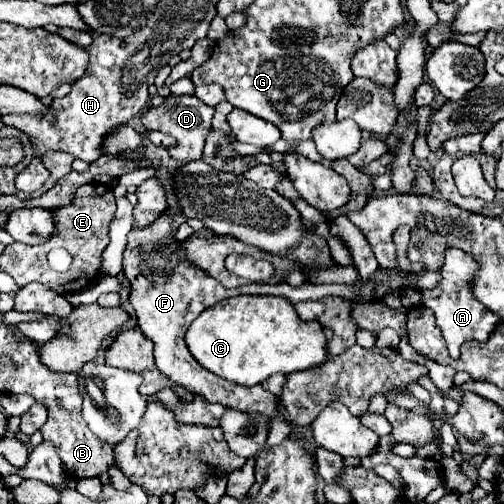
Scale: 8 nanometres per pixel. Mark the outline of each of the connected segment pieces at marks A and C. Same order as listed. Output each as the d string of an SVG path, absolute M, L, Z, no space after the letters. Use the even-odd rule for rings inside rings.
M450 247L446 249L446 261L442 265L442 281L434 289L422 291L422 305L434 311L438 327L442 331L442 337L446 339L448 351L454 357L456 351L462 347L464 341L488 341L492 335L492 329L502 321L502 317L496 317L490 309L484 309L476 297L472 297L472 277L476 277L476 269L480 269L480 263L462 249Z
M238 295L218 301L192 321L192 325L186 331L186 345L192 357L204 369L244 387L258 385L274 373L288 375L294 371L304 371L322 365L328 359L328 339L322 333L320 321L302 321L288 299L272 295Z

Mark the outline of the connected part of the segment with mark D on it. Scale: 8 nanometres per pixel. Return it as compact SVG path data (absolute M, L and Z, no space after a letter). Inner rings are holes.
M168 95L160 107L150 107L146 113L140 115L142 125L148 131L162 131L172 135L178 141L178 147L170 149L170 155L178 161L194 161L202 157L204 139L212 129L212 115L214 107L204 105L196 95Z

